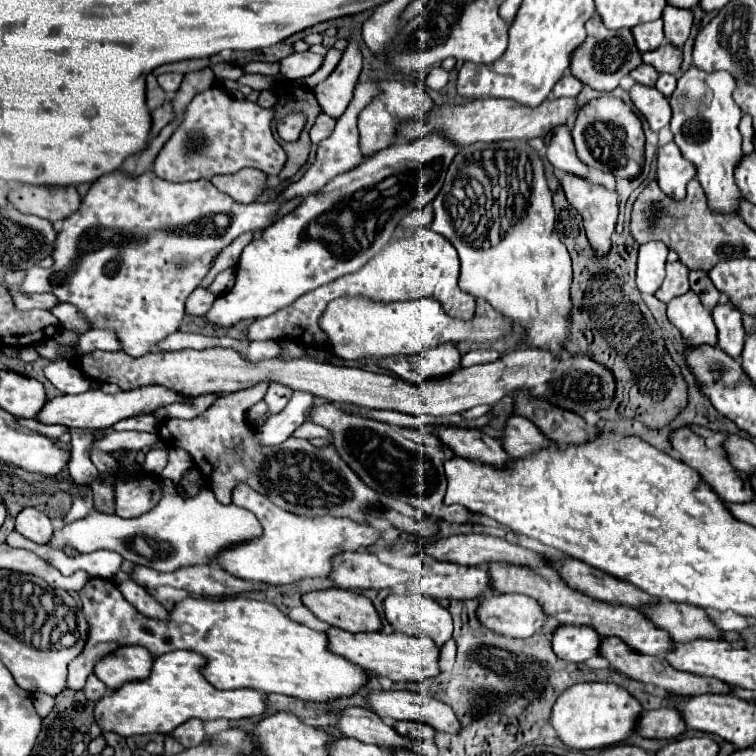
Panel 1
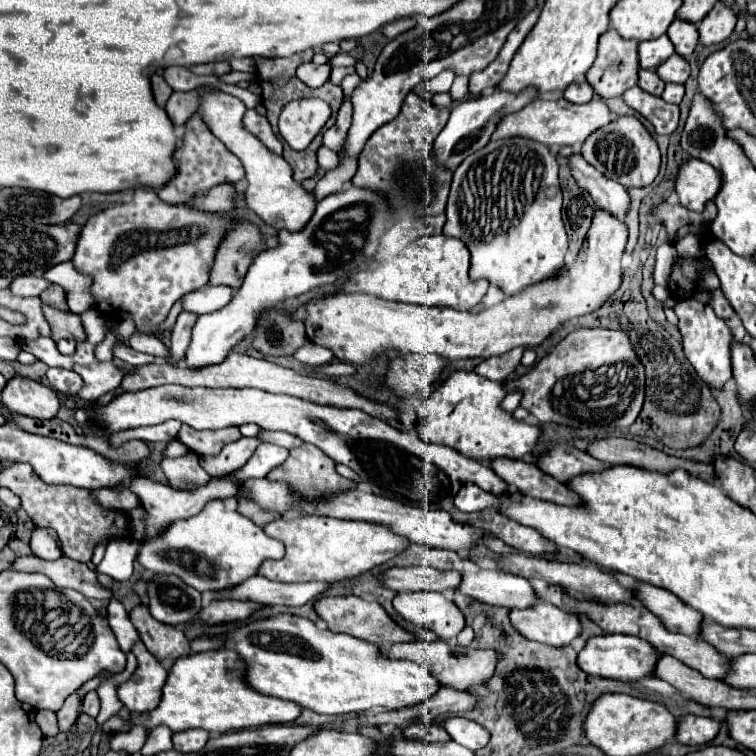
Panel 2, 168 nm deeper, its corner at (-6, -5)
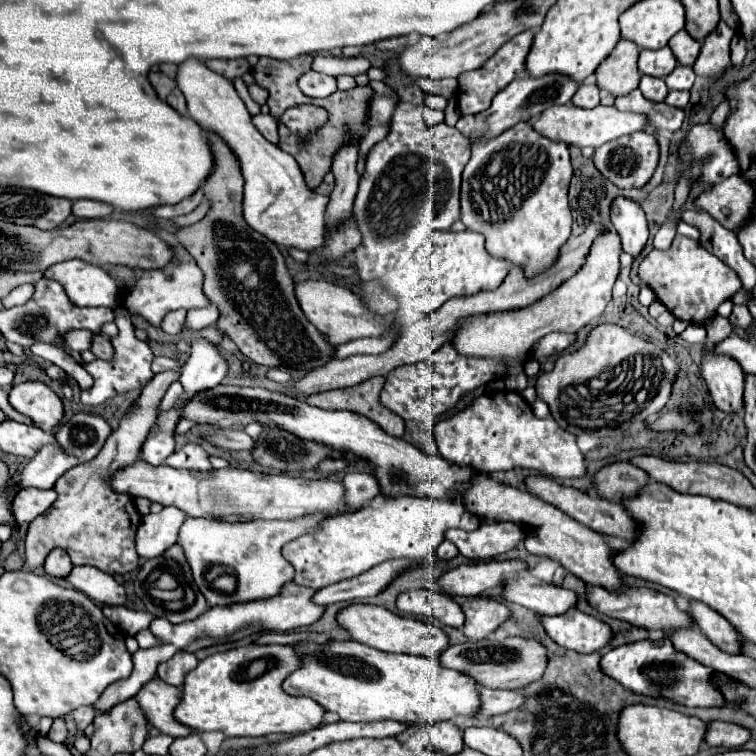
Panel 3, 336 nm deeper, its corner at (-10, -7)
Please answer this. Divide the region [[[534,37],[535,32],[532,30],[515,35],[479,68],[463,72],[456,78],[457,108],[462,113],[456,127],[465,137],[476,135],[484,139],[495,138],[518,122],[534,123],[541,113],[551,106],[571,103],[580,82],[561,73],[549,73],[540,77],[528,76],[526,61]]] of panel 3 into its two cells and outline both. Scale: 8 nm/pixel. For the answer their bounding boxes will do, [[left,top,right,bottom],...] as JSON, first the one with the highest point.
[[456,30,535,115],[456,73,580,139]]

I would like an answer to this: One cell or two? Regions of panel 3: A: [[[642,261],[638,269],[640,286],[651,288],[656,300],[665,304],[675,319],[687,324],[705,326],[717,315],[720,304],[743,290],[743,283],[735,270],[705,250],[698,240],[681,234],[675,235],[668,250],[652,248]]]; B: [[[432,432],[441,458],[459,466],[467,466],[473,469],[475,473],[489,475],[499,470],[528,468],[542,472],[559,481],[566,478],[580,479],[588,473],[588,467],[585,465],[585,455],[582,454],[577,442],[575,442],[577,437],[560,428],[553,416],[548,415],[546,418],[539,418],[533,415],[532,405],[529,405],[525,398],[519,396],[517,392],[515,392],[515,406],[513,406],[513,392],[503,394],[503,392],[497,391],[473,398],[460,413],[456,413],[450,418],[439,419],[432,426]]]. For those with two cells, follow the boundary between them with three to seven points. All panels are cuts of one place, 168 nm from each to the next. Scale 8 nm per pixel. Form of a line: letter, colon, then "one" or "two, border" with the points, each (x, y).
A: one
B: one

